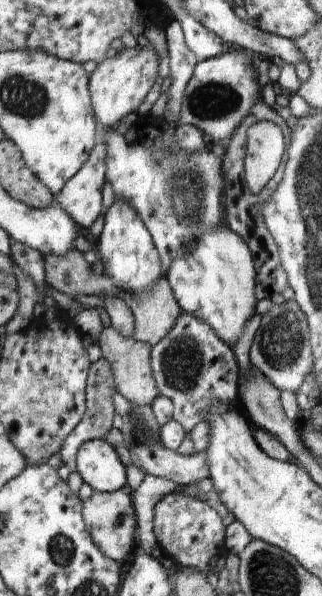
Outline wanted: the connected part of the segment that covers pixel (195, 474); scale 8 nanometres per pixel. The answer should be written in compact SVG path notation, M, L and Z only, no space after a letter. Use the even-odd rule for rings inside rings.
M132 404L132 412L122 417L122 428L120 432L124 436L124 441L132 459L140 460L142 468L146 470L148 475L161 477L164 479L172 480L174 484L190 486L196 482L202 482L204 478L210 478L210 470L208 470L208 458L206 458L206 450L203 452L195 452L192 456L182 456L178 452L170 451L160 442L161 427L157 424L153 411L150 406L136 406Z

